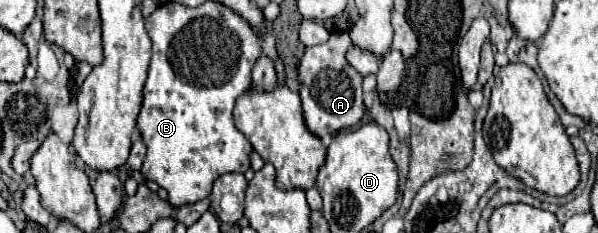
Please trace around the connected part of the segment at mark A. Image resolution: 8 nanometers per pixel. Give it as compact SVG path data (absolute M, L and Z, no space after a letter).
M332 33L322 45L306 49L300 59L300 97L304 109L304 121L312 135L322 139L324 135L334 135L342 129L354 127L364 115L362 101L362 75L352 69L346 61L346 51L352 47L348 33Z

